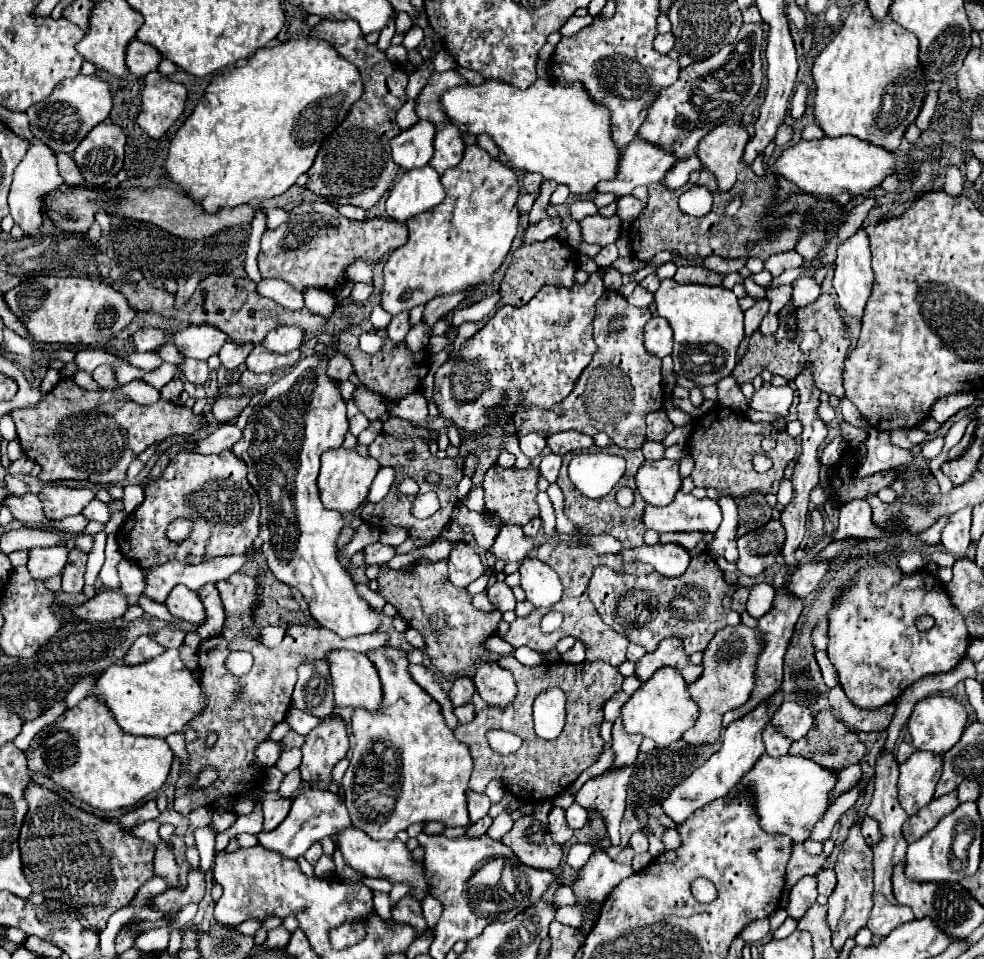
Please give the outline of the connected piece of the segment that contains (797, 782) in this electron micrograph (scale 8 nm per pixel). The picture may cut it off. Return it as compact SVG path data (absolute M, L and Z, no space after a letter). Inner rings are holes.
M766 753L756 761L756 765L740 779L740 783L728 793L750 791L756 801L756 815L760 817L760 827L766 833L782 833L792 841L806 841L814 823L824 815L828 793L836 783L836 773L828 773L828 769L820 769L814 761L806 757L768 757Z

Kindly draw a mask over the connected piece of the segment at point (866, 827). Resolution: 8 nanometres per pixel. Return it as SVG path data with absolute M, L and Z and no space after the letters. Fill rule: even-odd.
M864 817L864 821L862 821L862 835L864 835L864 839L866 839L866 843L870 845L870 847L874 847L874 845L878 845L878 841L882 839L880 837L880 827L876 825L876 821L872 819L872 817Z

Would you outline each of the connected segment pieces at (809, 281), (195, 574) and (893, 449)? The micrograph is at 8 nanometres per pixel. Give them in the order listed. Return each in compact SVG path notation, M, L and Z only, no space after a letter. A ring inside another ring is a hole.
M806 275L796 279L796 281L792 283L792 287L794 287L792 299L794 299L796 307L804 307L804 305L814 303L814 301L818 299L818 295L821 294L820 289L822 285L820 283L816 283L812 277L808 277L808 275ZM800 299L802 299L802 303L804 303L804 305L800 305Z
M254 551L252 555L246 553L244 557L214 557L198 565L170 561L166 565L146 571L148 589L144 594L158 603L164 603L168 593L176 585L186 585L190 591L200 591L208 583L228 579L232 573L240 571L248 559L254 559L256 555L260 555L260 551Z
M870 429L866 441L866 457L860 463L858 477L868 477L880 471L906 467L914 461L910 451L904 451L890 443L890 433L882 433L878 429Z

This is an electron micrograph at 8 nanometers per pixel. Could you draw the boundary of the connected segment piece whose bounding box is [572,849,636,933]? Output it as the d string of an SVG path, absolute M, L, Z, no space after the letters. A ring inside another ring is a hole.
M596 849L592 853L592 857L588 859L588 863L578 871L578 877L576 877L576 883L572 883L572 889L576 893L576 899L578 899L578 905L582 907L584 911L584 921L580 925L580 929L584 933L590 931L592 927L592 921L588 919L588 909L590 905L596 901L596 903L602 903L608 893L626 877L630 877L632 873L636 873L632 869L632 865L620 865L616 861L612 861L604 851Z

